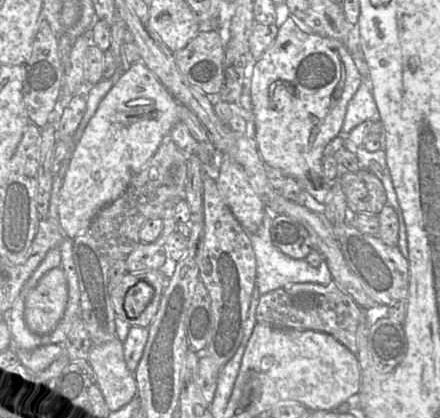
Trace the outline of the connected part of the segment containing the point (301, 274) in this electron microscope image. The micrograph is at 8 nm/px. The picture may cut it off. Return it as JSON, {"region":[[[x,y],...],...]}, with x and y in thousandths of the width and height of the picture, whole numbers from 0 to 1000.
{"region":[[[602,495],[605,512],[595,538],[577,560],[568,560],[568,574],[582,615],[582,687],[591,706],[614,696],[650,687],[670,677],[718,677],[745,682],[755,675],[755,658],[743,629],[736,624],[725,639],[709,639],[693,620],[666,620],[623,589],[614,562],[614,541],[618,526],[634,512]]]}

